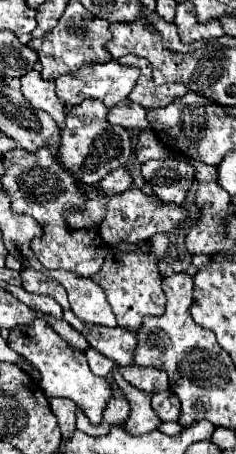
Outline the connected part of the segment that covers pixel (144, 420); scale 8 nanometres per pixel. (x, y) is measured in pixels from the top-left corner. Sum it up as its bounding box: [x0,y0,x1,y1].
[112,365,160,435]

